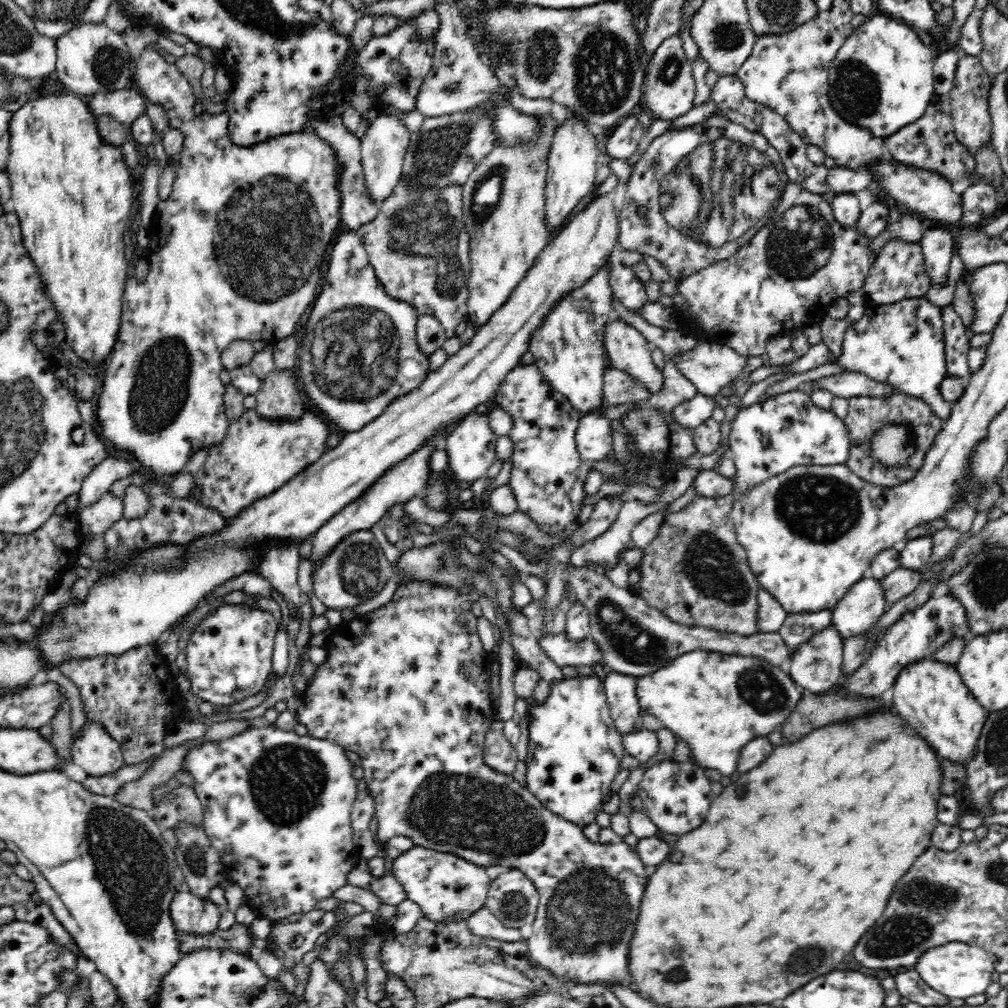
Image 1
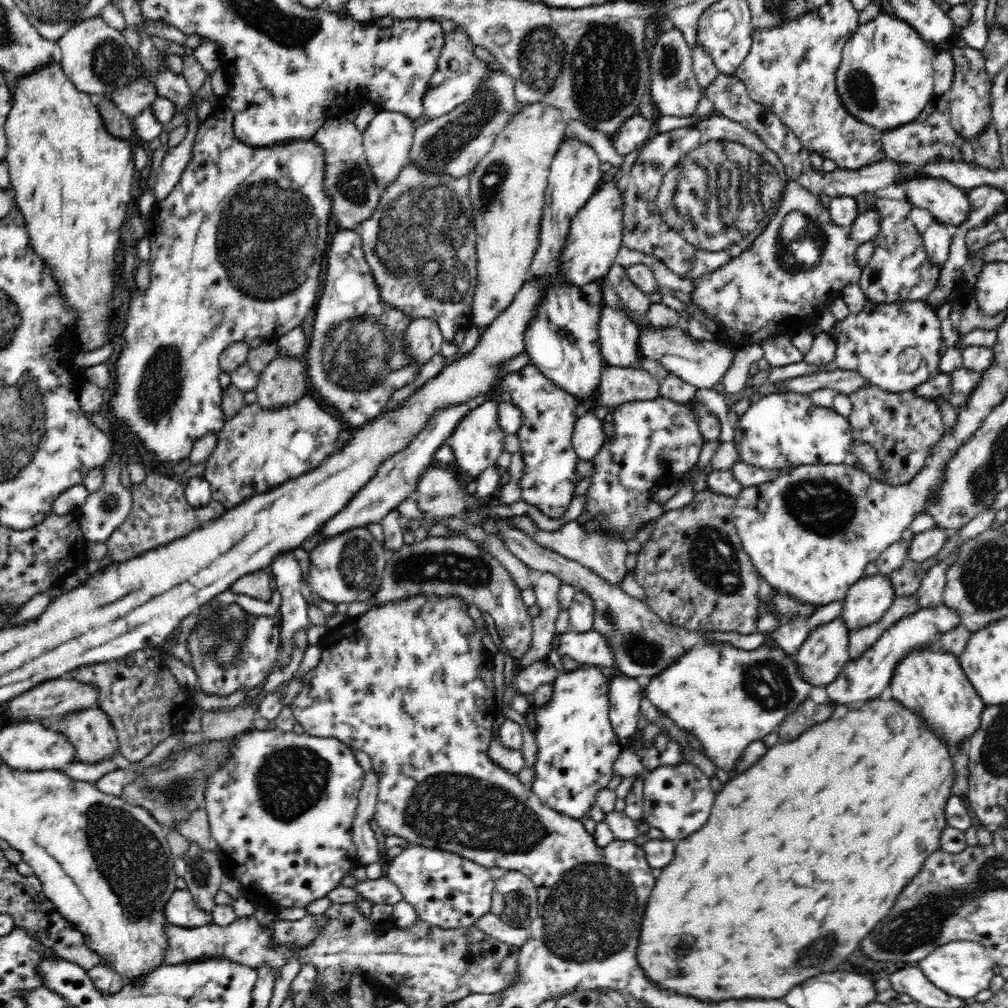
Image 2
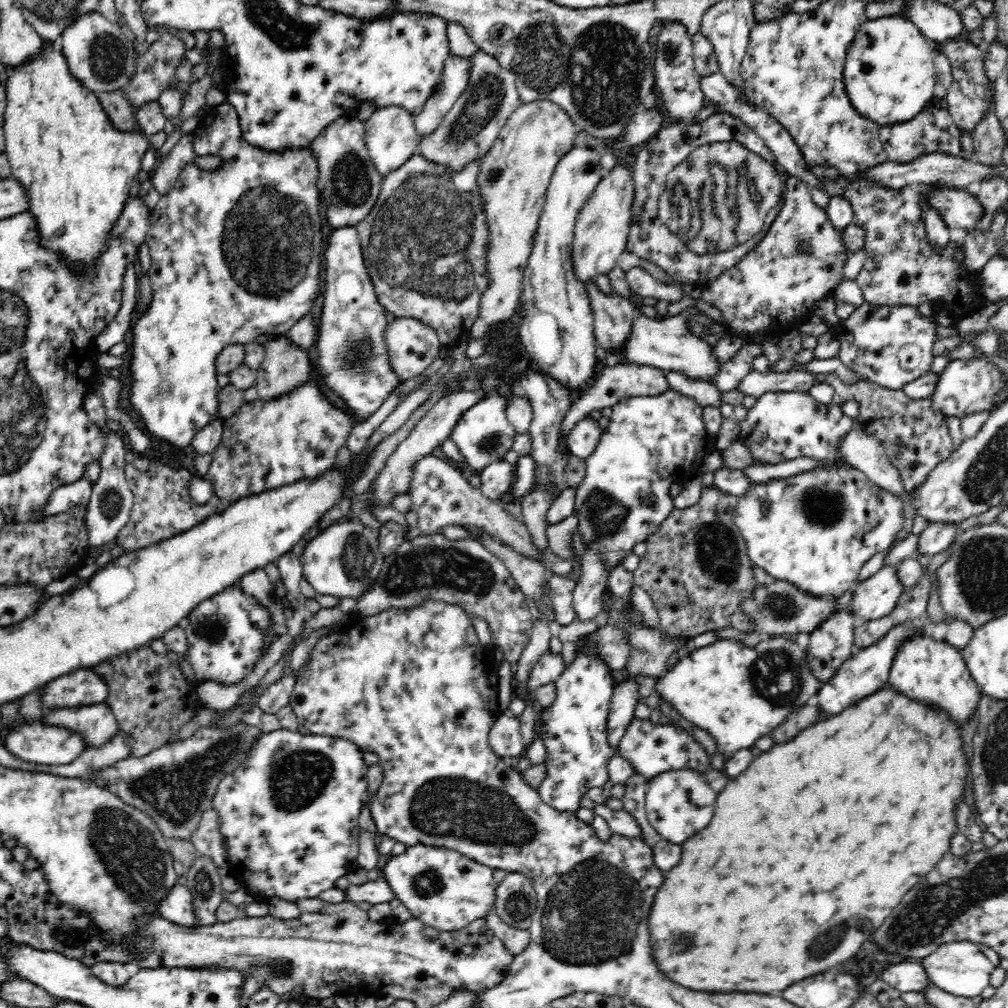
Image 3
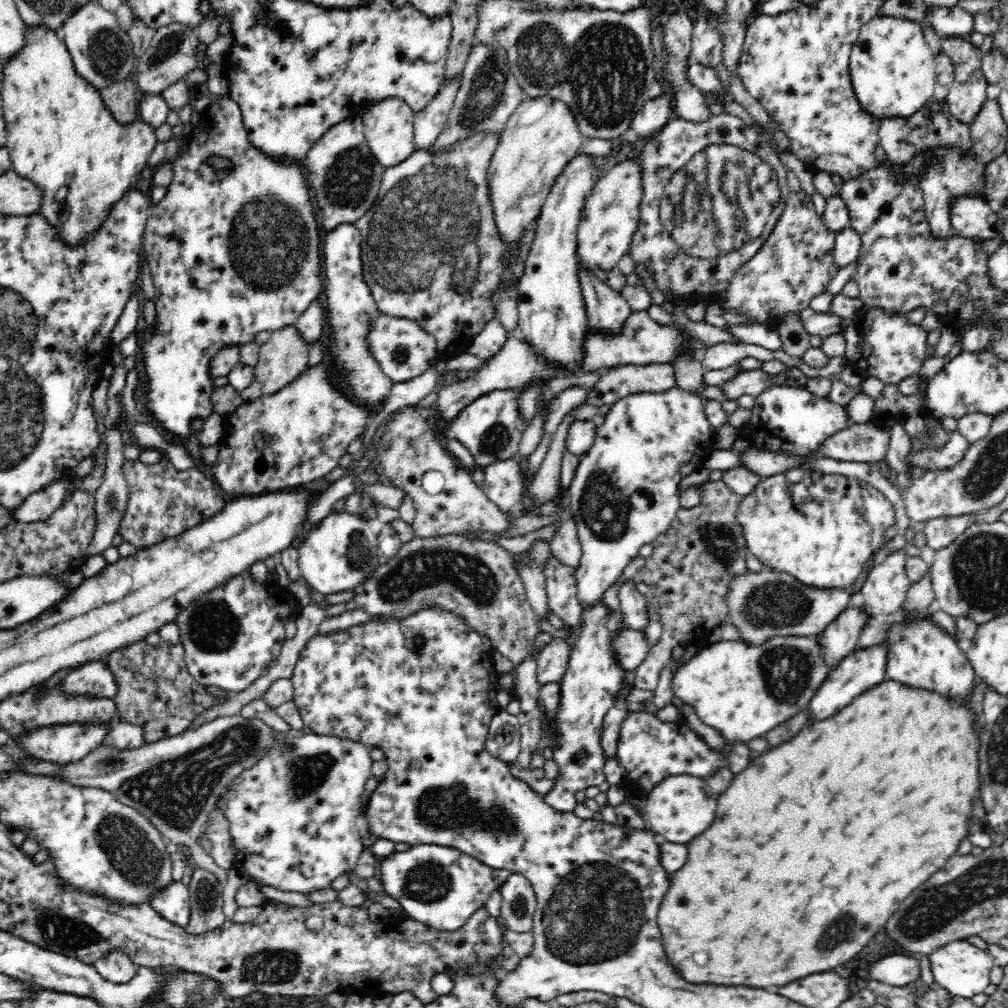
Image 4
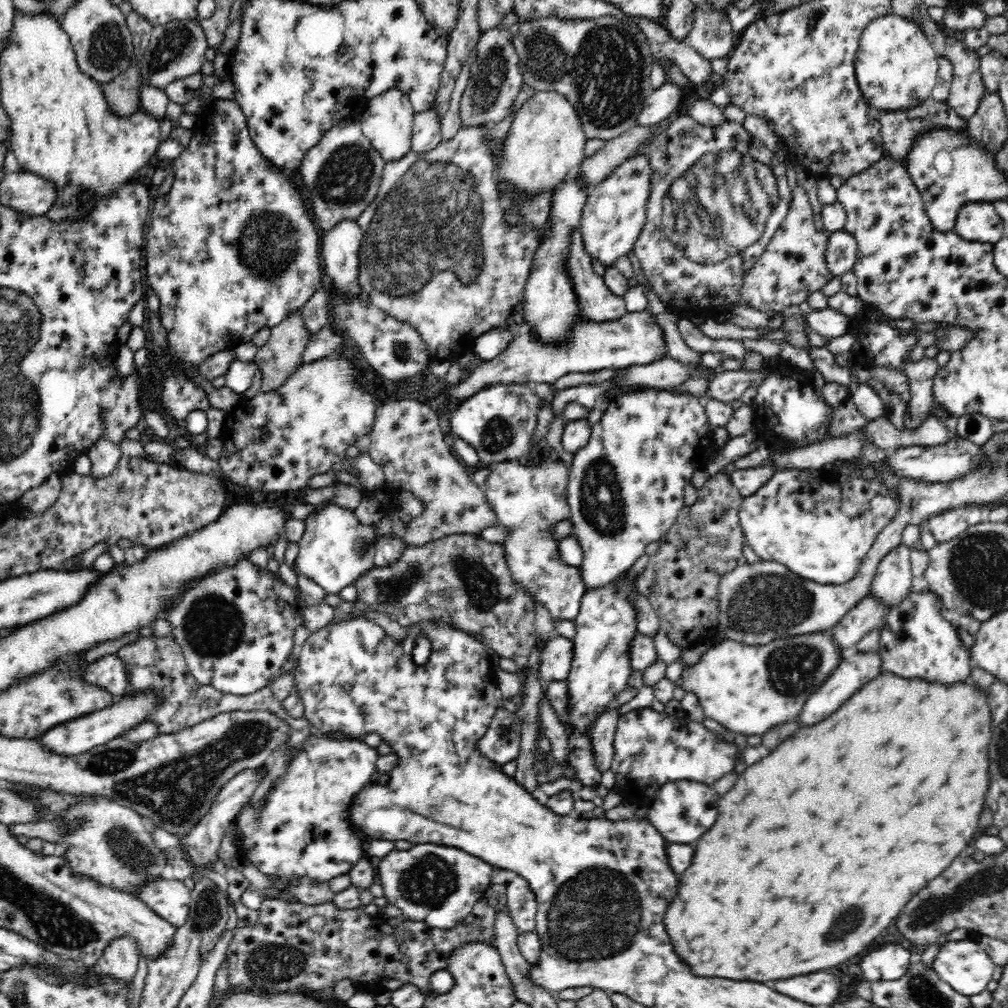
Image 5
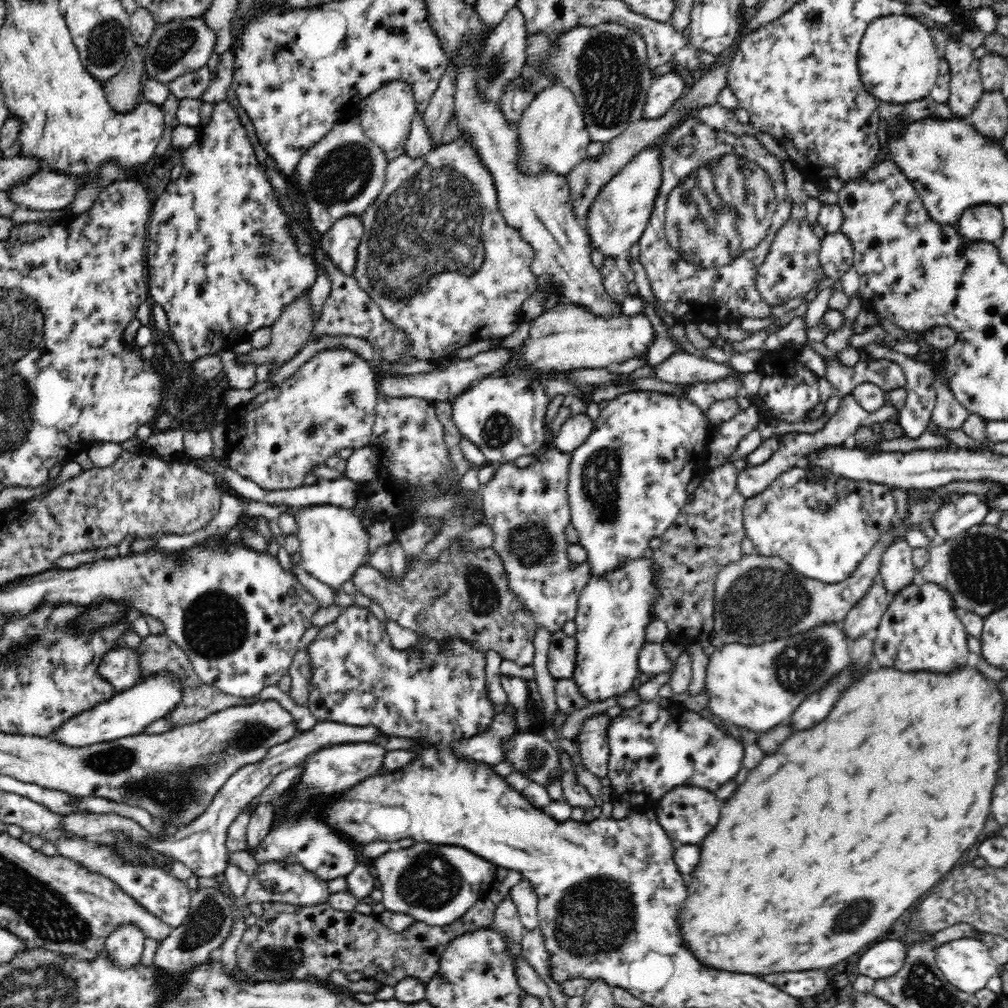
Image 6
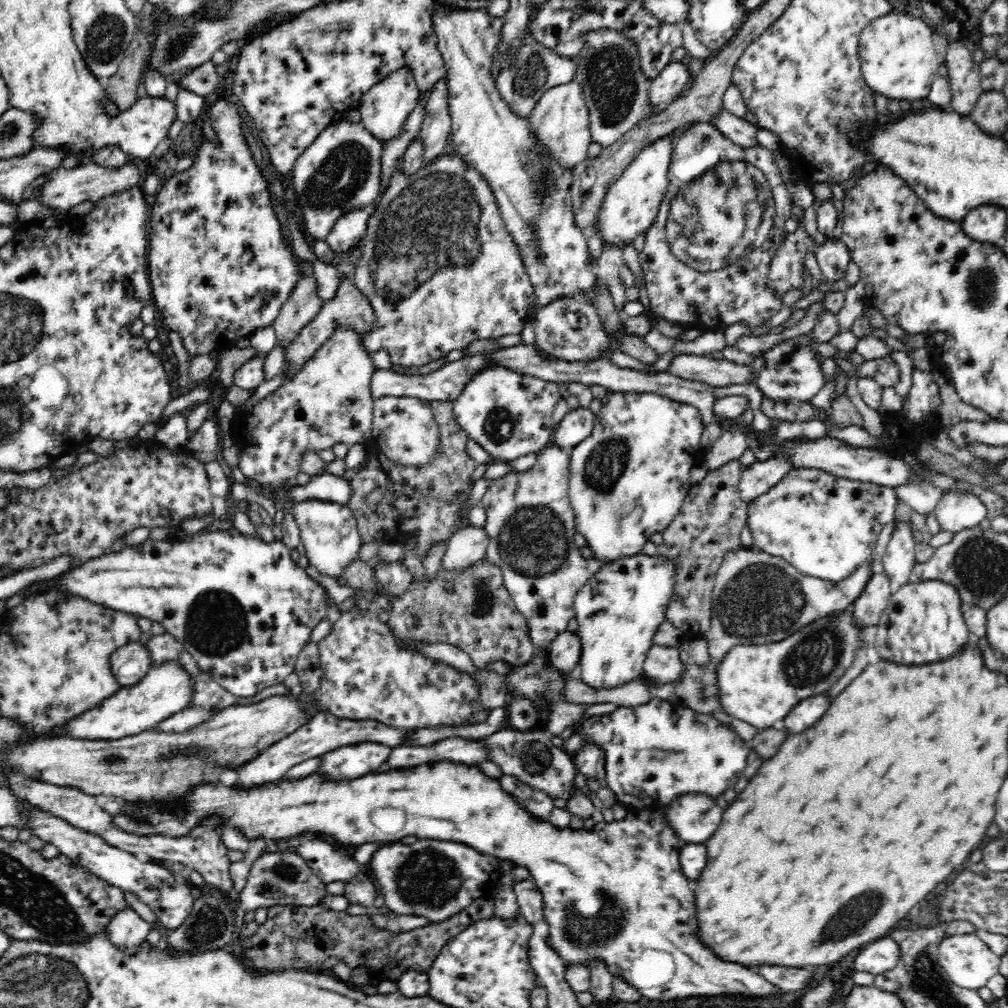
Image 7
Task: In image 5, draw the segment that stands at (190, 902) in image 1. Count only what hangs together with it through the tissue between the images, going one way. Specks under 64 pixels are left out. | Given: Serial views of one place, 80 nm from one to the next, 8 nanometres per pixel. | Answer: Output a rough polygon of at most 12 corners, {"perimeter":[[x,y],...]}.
{"perimeter":[[155,878],[137,897],[176,927],[188,918],[190,889]]}

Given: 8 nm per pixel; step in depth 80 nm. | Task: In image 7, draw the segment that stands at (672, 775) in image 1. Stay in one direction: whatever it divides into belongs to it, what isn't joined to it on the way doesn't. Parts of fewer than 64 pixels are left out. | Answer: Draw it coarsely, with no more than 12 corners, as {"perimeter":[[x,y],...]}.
{"perimeter":[[678,794],[662,810],[683,844],[702,844],[722,812],[715,797]]}

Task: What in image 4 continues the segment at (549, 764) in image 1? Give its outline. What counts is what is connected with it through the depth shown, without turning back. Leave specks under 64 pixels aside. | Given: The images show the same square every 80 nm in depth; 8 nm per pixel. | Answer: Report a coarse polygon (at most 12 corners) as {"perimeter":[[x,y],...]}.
{"perimeter":[[603,604],[584,622],[560,683],[546,804],[573,812],[600,786],[605,714],[622,690]]}

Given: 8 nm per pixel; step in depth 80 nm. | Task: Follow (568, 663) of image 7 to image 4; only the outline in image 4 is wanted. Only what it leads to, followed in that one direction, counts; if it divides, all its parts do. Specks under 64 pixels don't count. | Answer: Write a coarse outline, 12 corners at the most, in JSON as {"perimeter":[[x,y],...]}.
{"perimeter":[[560,638],[537,654],[540,686],[561,680],[570,654]]}

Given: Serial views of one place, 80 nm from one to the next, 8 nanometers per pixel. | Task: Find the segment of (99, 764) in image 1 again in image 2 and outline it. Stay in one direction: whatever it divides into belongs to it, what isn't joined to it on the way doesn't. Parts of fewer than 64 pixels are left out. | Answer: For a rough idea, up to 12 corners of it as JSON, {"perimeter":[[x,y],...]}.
{"perimeter":[[100,709],[66,714],[55,725],[74,762],[120,758],[115,729]]}

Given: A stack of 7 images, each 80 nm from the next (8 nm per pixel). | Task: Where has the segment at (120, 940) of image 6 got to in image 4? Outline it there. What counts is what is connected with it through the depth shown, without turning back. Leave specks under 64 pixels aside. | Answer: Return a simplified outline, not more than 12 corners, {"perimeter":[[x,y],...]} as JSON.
{"perimeter":[[114,950],[93,968],[112,984],[126,984],[139,967]]}

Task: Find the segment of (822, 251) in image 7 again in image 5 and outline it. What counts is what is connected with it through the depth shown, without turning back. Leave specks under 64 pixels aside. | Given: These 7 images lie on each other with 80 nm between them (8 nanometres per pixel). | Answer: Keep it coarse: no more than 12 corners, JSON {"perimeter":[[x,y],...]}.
{"perimeter":[[831,233],[826,261],[834,277],[853,270],[857,240]]}

